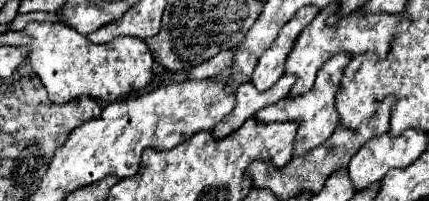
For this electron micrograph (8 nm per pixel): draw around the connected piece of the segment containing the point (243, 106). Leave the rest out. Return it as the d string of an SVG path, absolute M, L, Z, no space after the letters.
M285 73L271 89L267 91L257 91L253 83L245 83L241 85L241 89L237 89L237 103L235 109L229 113L229 117L225 117L223 121L219 121L219 125L215 125L213 133L217 137L227 137L229 133L237 131L249 117L253 117L259 109L273 105L277 101L281 101L283 97L289 95L289 89L293 87L293 83L297 81L297 77L293 77L293 73Z

